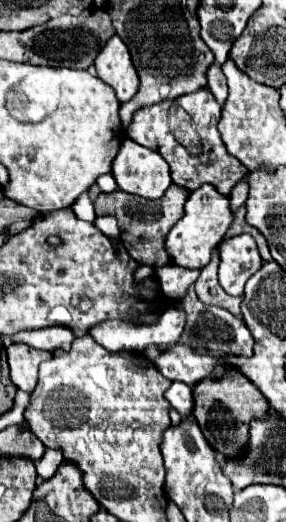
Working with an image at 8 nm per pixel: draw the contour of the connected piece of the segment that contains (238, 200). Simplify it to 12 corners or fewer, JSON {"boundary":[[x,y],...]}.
{"boundary":[[246,179],[230,193],[230,209],[236,213],[248,195]]}

